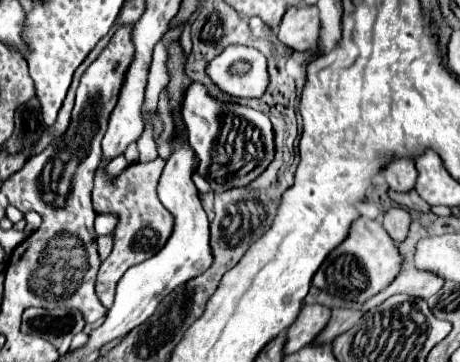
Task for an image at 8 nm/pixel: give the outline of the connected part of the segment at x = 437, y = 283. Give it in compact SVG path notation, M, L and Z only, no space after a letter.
M407 267L407 269L403 269L403 275L399 275L387 289L383 289L375 297L371 297L361 307L361 315L365 315L369 309L377 307L379 303L383 303L387 297L391 297L395 293L407 293L407 295L413 295L413 297L419 297L419 299L429 299L441 287L443 287L441 277L437 277L437 275L429 273L429 271L419 271L415 267Z

